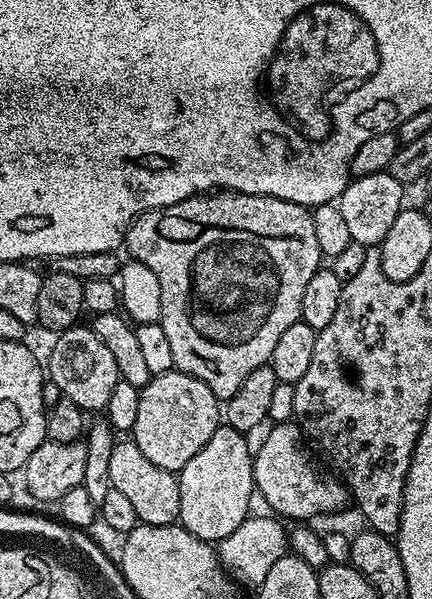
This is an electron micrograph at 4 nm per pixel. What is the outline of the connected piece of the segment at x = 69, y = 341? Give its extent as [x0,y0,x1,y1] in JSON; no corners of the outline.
[46,323,122,410]

